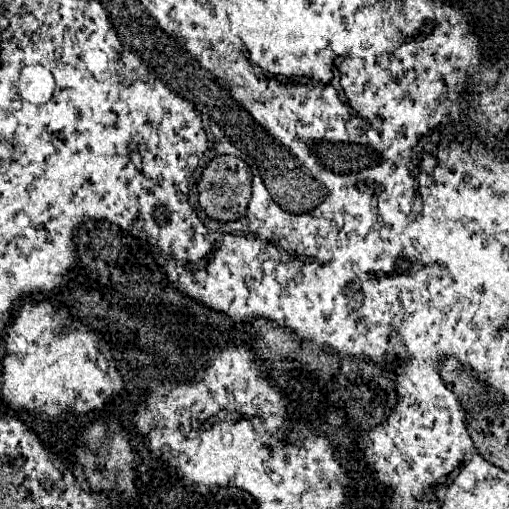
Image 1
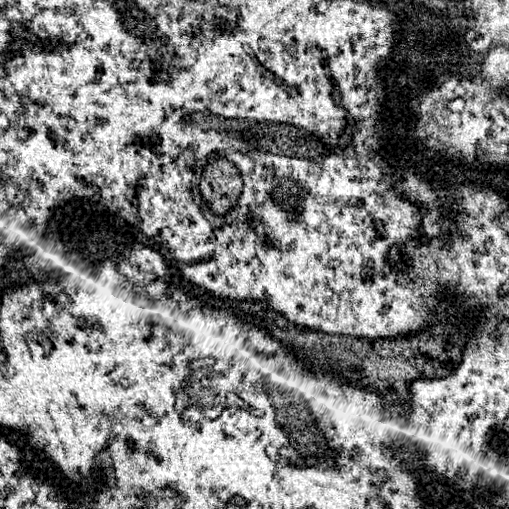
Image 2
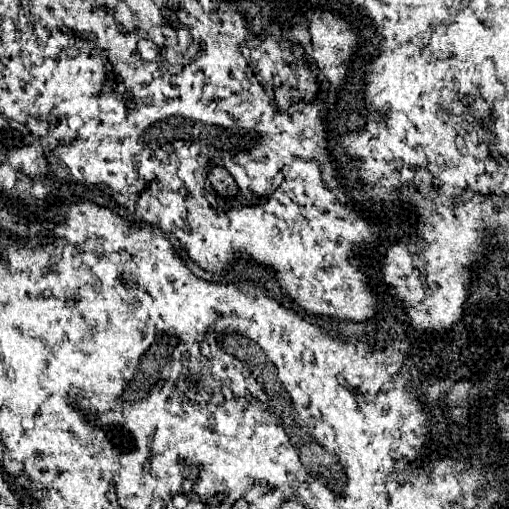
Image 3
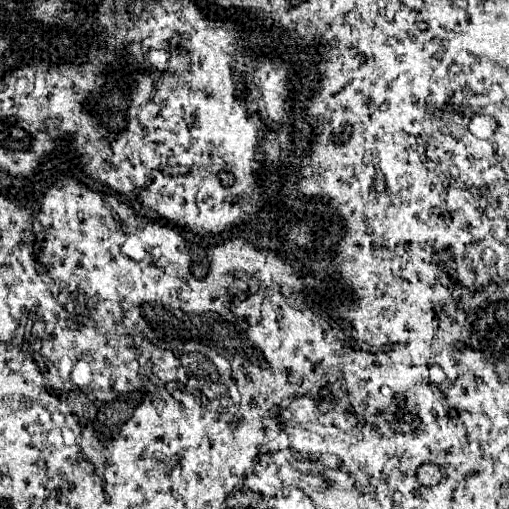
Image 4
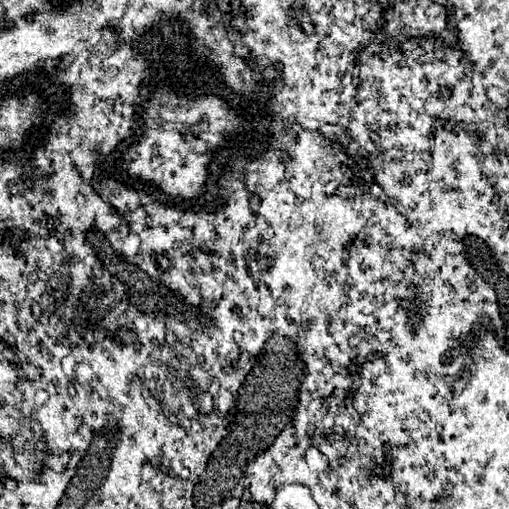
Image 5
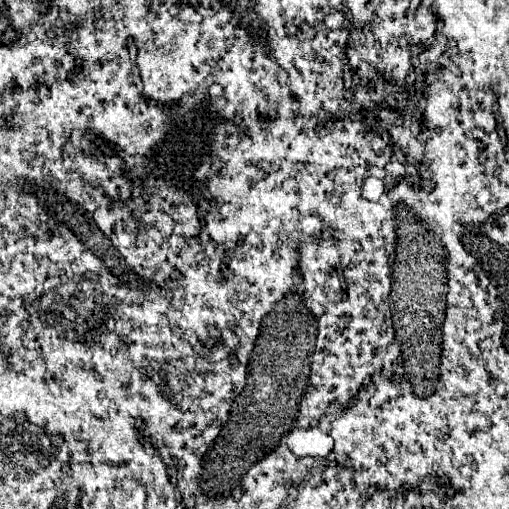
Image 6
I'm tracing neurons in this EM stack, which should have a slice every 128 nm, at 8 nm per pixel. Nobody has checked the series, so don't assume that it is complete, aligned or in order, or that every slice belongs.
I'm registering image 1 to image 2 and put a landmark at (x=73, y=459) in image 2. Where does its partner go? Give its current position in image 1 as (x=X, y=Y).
(x=61, y=452)

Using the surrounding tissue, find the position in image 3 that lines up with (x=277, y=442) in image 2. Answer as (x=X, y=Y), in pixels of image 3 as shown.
(x=277, y=443)

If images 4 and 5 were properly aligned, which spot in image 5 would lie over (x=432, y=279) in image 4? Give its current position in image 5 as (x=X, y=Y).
(x=433, y=279)

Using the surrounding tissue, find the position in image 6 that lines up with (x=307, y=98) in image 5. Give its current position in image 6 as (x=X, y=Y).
(x=307, y=100)

